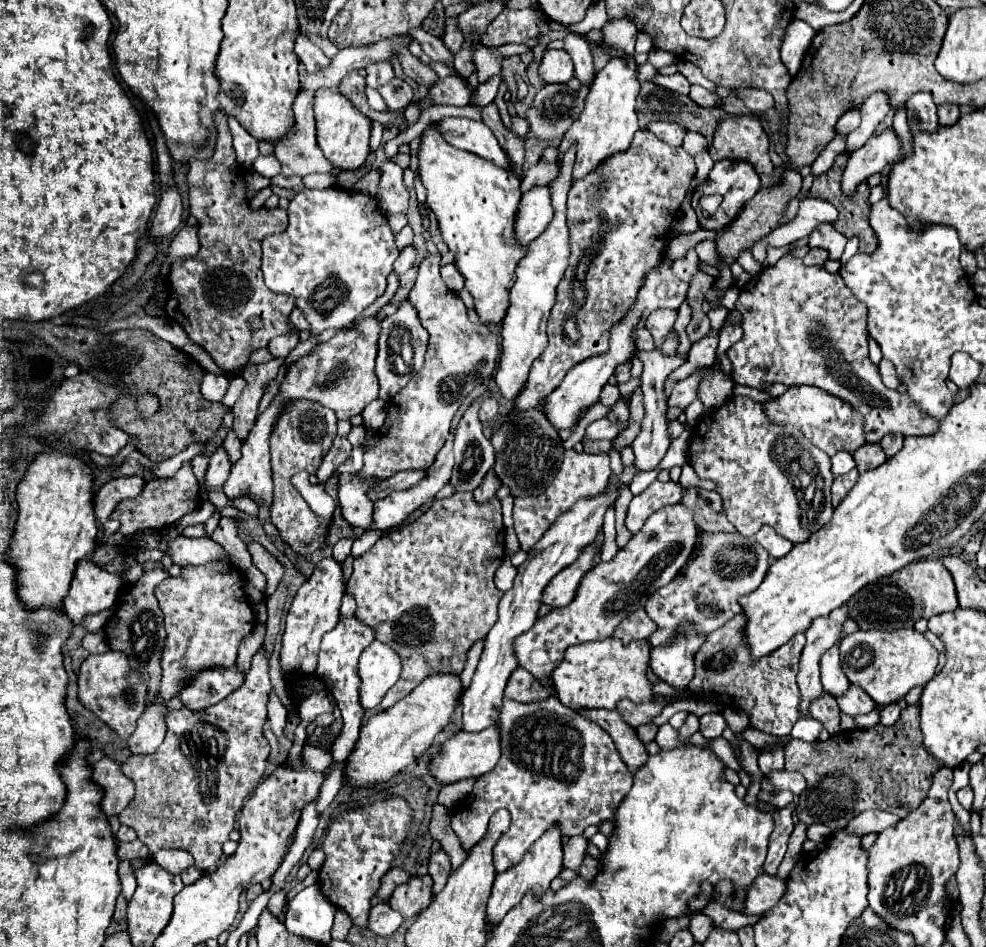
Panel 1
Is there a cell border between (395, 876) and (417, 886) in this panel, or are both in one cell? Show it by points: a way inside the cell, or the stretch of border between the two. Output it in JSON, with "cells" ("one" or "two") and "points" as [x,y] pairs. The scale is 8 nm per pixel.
{"cells":"two","points":[[388,903],[388,901],[391,899],[392,893],[394,892],[394,889],[398,888],[401,884],[408,882],[409,880],[411,880],[412,877]]}

